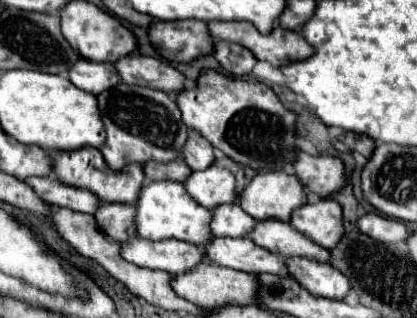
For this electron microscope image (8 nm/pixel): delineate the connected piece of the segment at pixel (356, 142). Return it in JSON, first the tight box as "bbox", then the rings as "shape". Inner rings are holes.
{"bbox":[342,133,376,159],"shape":[[[346,133],[346,135],[342,137],[342,141],[344,141],[352,151],[360,151],[366,159],[372,157],[374,147],[376,147],[376,143],[374,143],[370,137],[358,135],[358,133]]]}

